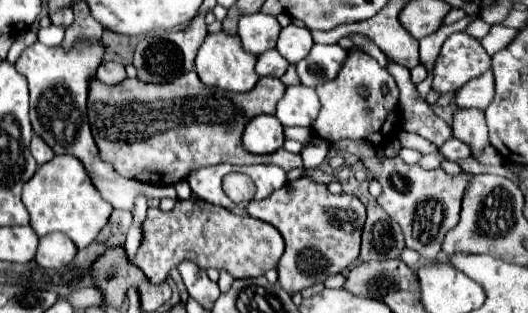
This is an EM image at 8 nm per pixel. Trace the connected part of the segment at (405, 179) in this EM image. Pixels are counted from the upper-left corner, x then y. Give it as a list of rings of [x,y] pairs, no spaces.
[[[399,157],[385,159],[363,159],[367,171],[383,187],[383,193],[377,197],[377,203],[401,225],[405,243],[409,249],[415,249],[425,259],[435,259],[441,251],[443,237],[459,221],[461,199],[465,185],[469,181],[467,173],[457,177],[447,175],[443,169],[423,171],[419,165],[407,165]]]

